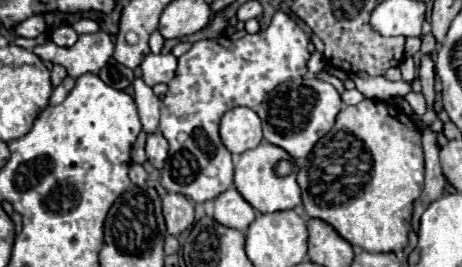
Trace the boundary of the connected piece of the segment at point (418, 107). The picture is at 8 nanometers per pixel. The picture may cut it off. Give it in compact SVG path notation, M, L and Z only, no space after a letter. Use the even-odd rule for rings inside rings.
M410 91L404 99L410 103L410 107L412 107L418 115L422 115L422 113L426 111L426 101L424 101L422 93L414 93L414 91Z

